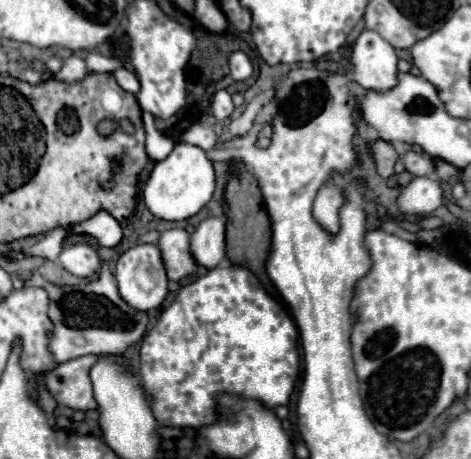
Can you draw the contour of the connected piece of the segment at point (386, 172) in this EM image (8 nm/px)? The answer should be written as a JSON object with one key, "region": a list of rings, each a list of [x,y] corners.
{"region":[[[376,140],[370,144],[370,150],[374,154],[374,162],[376,162],[376,168],[378,168],[378,174],[382,178],[390,178],[392,176],[392,168],[394,168],[394,162],[398,160],[398,154],[396,150],[384,142],[384,140]]]}

